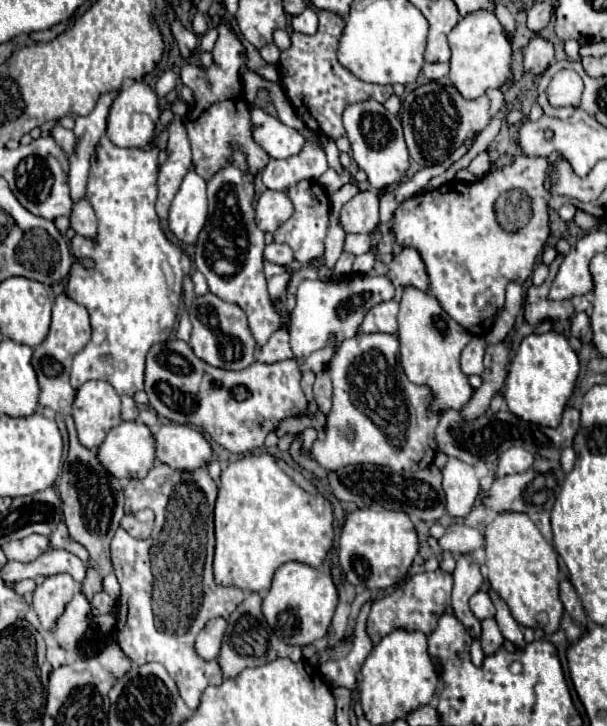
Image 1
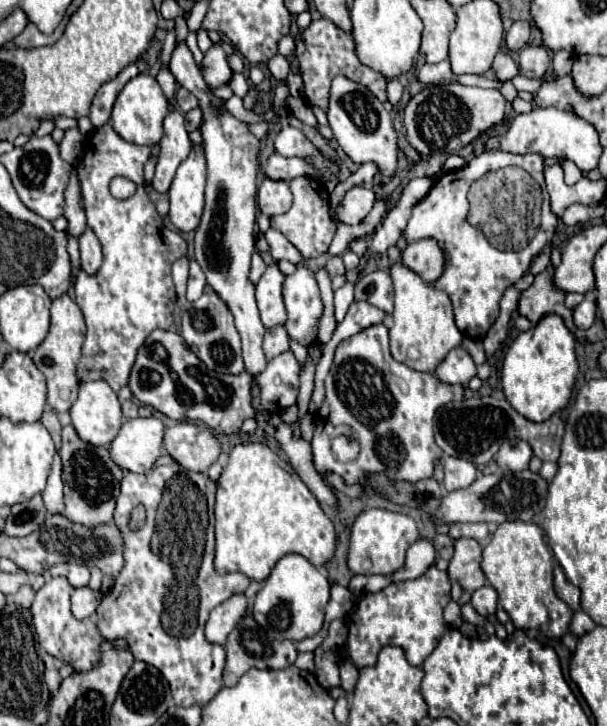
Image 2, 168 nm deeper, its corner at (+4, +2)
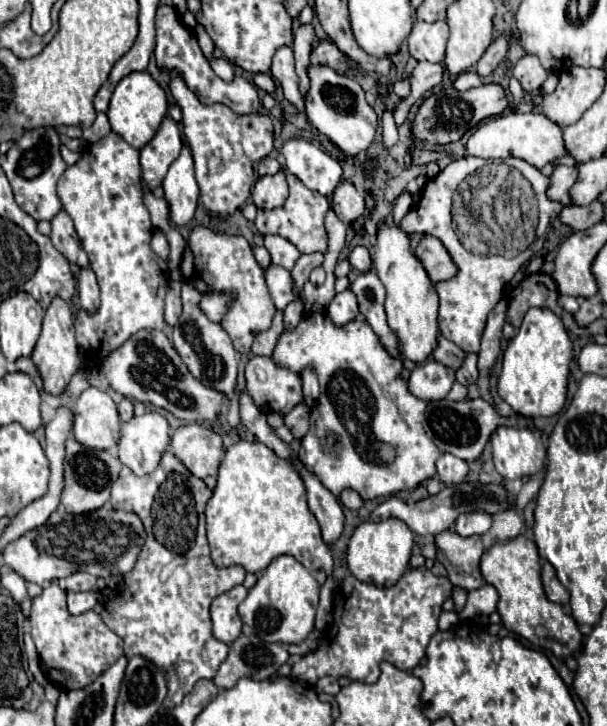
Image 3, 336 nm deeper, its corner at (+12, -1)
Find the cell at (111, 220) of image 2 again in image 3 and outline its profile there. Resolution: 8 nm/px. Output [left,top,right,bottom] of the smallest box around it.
[58,133,168,369]

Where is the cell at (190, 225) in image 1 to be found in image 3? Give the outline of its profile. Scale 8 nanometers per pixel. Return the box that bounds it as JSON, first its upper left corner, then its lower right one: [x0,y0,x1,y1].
[162,145,198,227]

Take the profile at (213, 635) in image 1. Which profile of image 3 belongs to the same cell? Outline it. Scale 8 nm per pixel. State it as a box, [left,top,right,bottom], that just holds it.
[210,587,246,643]

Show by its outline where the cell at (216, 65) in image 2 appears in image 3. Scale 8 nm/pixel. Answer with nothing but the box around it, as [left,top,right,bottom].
[156,5,260,115]

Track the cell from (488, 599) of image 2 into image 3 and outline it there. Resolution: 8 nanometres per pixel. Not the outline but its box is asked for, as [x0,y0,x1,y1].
[462,585,498,617]

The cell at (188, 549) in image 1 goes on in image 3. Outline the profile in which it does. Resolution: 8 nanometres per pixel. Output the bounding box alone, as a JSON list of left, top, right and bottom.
[98,451,246,707]

